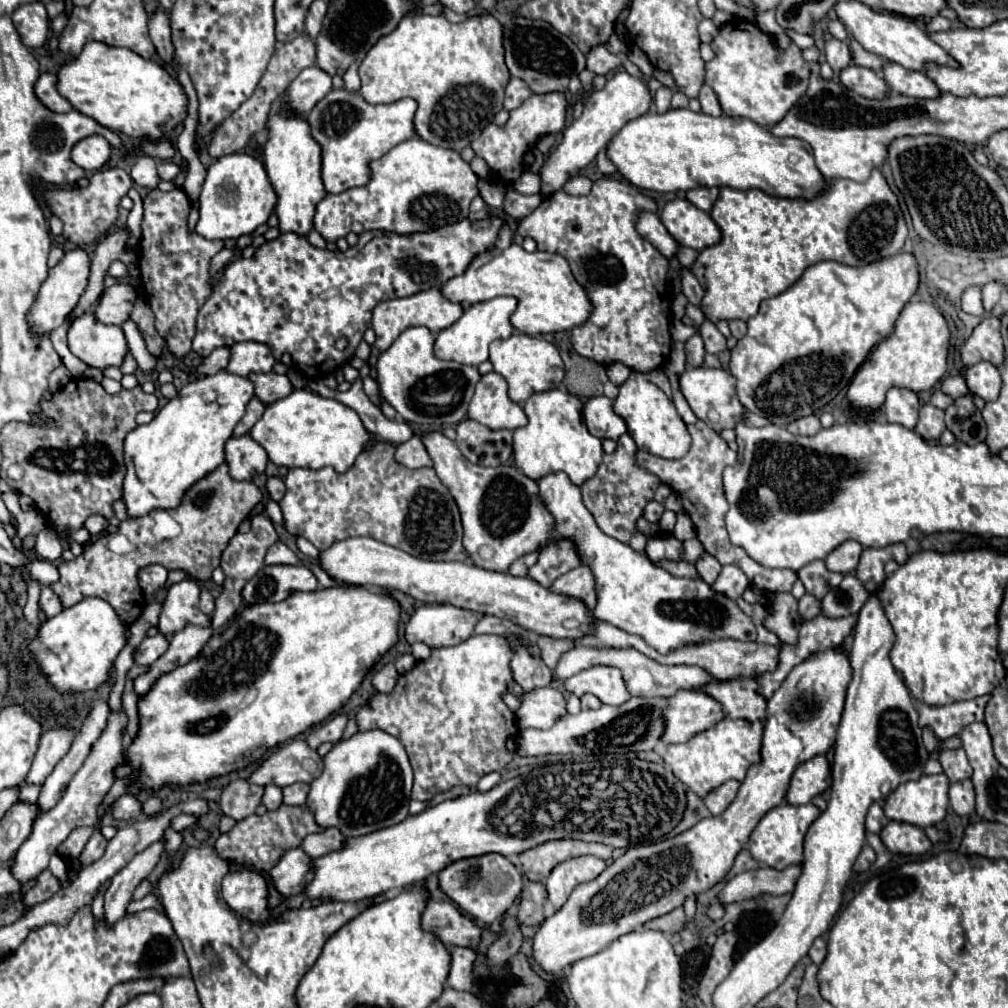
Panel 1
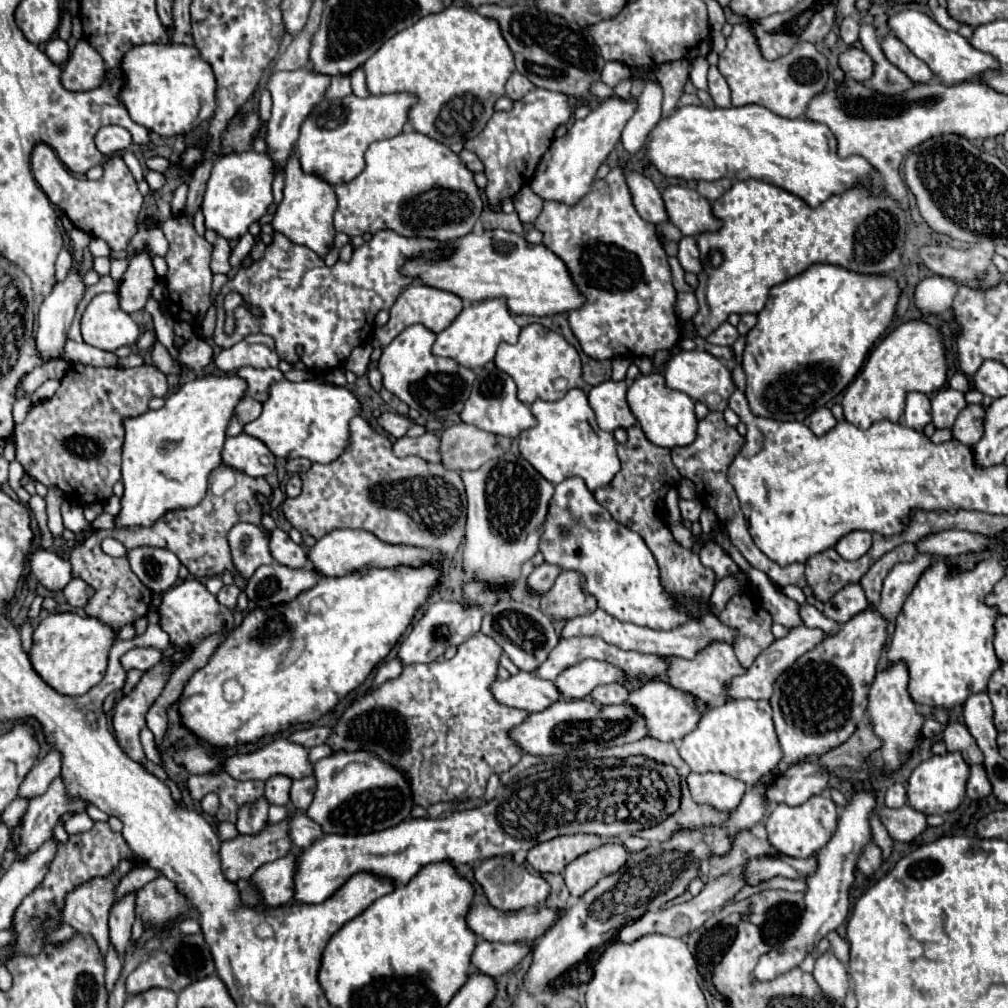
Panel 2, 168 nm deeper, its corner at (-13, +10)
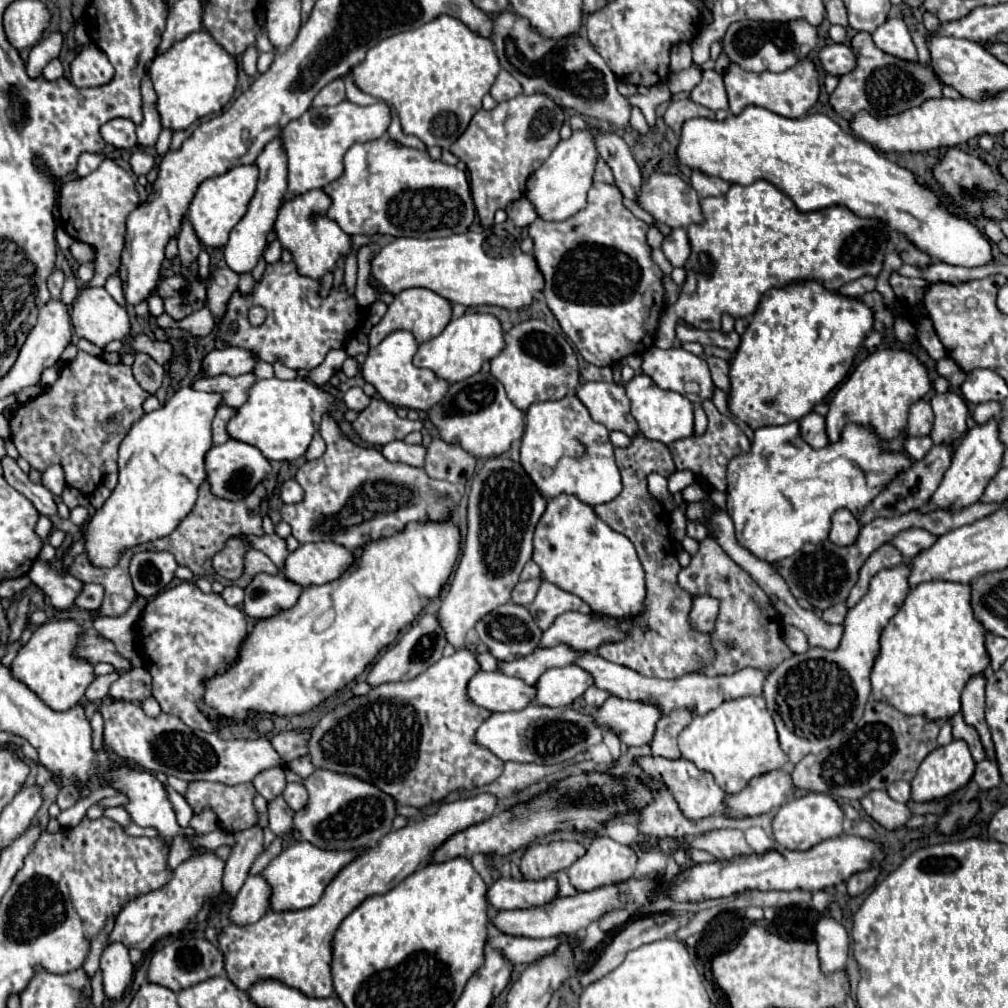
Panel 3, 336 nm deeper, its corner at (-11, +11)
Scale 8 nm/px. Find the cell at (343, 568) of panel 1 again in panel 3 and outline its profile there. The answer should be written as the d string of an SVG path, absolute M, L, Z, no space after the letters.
M312 542L302 544L288 554L282 574L298 586L320 586L336 580L350 564L354 556L340 544L334 542Z

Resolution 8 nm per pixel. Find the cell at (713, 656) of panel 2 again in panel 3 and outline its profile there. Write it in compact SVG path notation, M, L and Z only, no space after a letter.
M638 434L632 438L628 448L616 448L616 466L622 476L622 492L614 500L594 506L594 512L612 530L624 534L634 544L646 574L646 598L644 610L638 616L624 618L628 622L636 622L636 626L628 630L628 638L622 638L620 642L606 642L604 646L598 646L596 652L614 664L628 666L644 676L680 678L682 674L706 666L714 658L714 650L710 646L710 634L694 632L688 624L692 596L676 582L680 564L672 546L668 524L664 522L668 516L664 506L648 492L646 478L650 472L668 476L676 470L672 454L666 444Z

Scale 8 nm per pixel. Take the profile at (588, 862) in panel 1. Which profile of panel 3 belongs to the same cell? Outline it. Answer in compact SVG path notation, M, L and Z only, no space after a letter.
M596 836L586 854L568 868L568 876L578 892L588 892L632 878L636 860L638 856L630 846L618 844L608 836Z

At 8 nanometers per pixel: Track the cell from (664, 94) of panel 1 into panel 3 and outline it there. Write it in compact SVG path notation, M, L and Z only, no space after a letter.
M678 42L672 48L672 62L670 62L670 72L684 70L692 64L692 46L690 42Z

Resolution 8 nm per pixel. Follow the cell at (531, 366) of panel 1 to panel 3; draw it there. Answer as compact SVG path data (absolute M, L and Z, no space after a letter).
M526 320L516 324L504 334L504 342L504 350L490 360L490 372L498 382L502 382L516 408L528 410L528 406L536 402L560 400L566 394L572 394L580 384L574 348L568 344L564 334L552 330L544 320Z

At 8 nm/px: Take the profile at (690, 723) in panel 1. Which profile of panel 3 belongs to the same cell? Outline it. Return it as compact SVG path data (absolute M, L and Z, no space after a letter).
M610 696L600 708L592 712L602 730L614 730L626 746L644 746L652 740L656 722L662 716L658 706L620 700Z

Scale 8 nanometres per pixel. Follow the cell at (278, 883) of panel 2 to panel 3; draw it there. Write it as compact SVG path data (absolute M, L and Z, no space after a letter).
M248 876L230 908L230 922L246 926L258 922L270 908L270 886L262 876Z

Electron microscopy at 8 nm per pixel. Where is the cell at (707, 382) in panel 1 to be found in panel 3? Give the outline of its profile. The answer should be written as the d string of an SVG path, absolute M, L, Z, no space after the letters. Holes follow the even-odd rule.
M656 346L648 348L642 356L642 372L650 376L656 386L664 390L674 390L690 398L692 402L704 402L712 398L714 382L710 378L708 364L704 358L698 358L682 348L668 348L660 350ZM696 382L698 384L698 394L688 394L686 384Z

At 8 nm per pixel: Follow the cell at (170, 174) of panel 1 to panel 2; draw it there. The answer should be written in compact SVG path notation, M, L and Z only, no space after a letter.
M150 157L148 161L146 161L146 165L148 165L148 169L154 169L154 171L162 171L162 173L166 173L170 167L172 167L172 163L168 161L168 159L164 159L164 157Z

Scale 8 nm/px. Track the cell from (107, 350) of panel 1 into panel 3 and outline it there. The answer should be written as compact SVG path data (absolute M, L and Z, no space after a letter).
M80 288L70 318L76 336L86 338L100 348L112 340L126 340L130 336L128 312L116 304L104 288Z

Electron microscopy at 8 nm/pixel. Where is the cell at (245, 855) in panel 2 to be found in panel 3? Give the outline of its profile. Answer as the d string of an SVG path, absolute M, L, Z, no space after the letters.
M212 852L182 862L174 870L172 880L164 888L154 890L154 892L150 892L146 896L140 896L136 900L132 900L128 906L124 906L124 910L118 914L118 918L114 922L114 928L112 928L110 936L108 936L108 944L122 942L126 948L132 948L134 944L128 942L128 938L124 934L126 926L132 924L132 922L148 922L148 926L152 928L150 934L146 936L146 940L136 944L138 950L150 950L156 940L160 940L164 936L180 934L186 928L186 924L196 916L196 912L202 908L202 904L208 898L214 900L222 892L222 872L224 872L224 862L218 860Z

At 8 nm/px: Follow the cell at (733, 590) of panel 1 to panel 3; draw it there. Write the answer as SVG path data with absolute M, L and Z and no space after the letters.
M700 596L692 602L688 622L696 632L710 632L714 628L716 614L718 614L718 600L708 598L708 596Z

